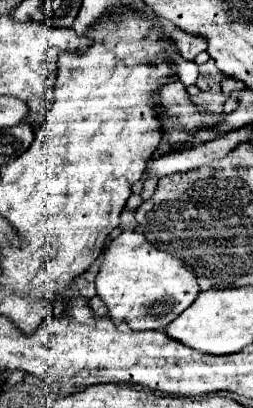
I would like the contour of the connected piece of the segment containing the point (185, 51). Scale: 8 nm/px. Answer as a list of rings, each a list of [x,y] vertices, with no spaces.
[[[177,27],[169,33],[169,37],[175,41],[177,51],[181,53],[181,57],[187,59],[187,61],[193,61],[201,51],[207,49],[207,43],[203,41],[203,37],[197,37],[197,35],[185,33],[185,31],[177,29]]]

